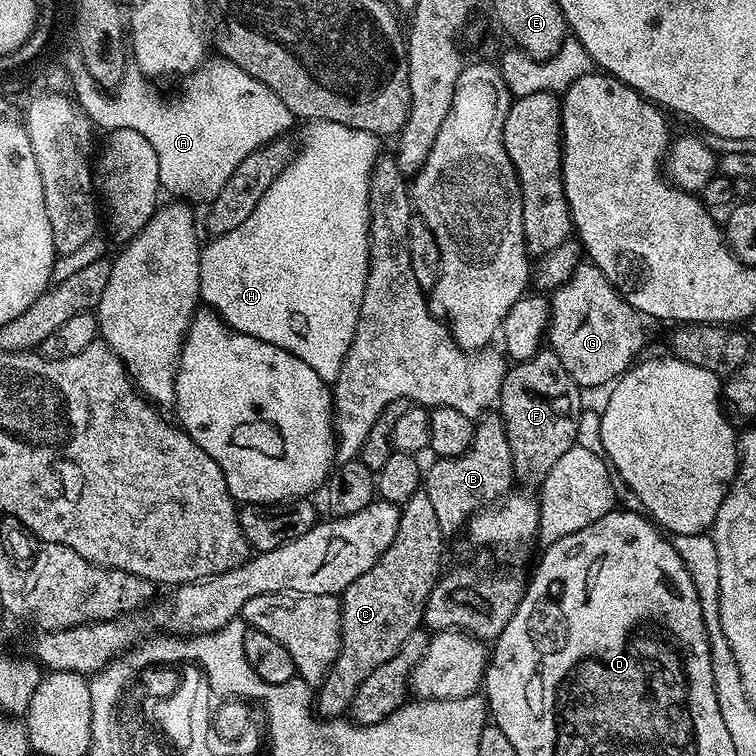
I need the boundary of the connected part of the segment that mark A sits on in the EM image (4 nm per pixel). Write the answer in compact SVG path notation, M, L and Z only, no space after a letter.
M223 58L215 59L209 59L195 72L183 77L181 84L184 85L180 88L177 100L163 100L152 89L153 81L139 70L128 70L111 94L102 90L86 70L76 72L72 84L76 103L92 119L97 129L138 130L138 134L142 134L142 138L146 138L146 142L154 146L154 154L158 154L158 178L165 193L173 192L176 195L173 197L183 198L197 205L204 204L203 206L211 205L212 200L218 198L222 186L226 186L234 170L238 170L238 162L242 162L246 154L254 154L254 150L258 150L263 144L283 137L287 133L284 131L294 124L290 106L286 106L286 102L282 102L282 98L278 98L278 94L274 94L270 86L258 82L258 78L250 78L250 74L246 74L246 70L242 70L234 62Z

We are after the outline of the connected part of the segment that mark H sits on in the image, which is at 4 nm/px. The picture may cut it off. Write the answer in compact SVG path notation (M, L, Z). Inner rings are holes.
M325 120L313 123L298 151L291 162L282 170L277 180L271 181L264 189L264 197L258 202L254 214L242 222L234 230L224 236L209 239L203 245L200 254L200 299L217 316L223 318L225 324L235 332L244 332L248 336L258 338L262 342L270 342L306 362L318 378L325 382L335 382L342 370L342 362L350 350L350 342L354 342L354 330L358 326L358 314L362 306L362 294L366 290L368 277L368 227L370 226L370 210L368 209L368 182L372 178L372 168L381 155L381 141L366 130L354 130L350 126L342 126L338 122Z

